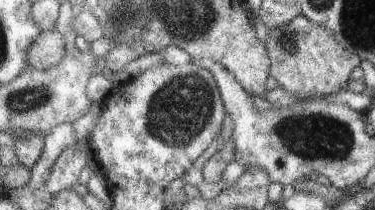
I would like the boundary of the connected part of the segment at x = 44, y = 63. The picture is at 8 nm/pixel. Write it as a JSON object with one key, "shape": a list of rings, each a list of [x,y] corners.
{"shape":[[[54,29],[43,32],[43,35],[32,44],[28,56],[31,57],[31,66],[43,71],[58,66],[68,53],[64,36]]]}

